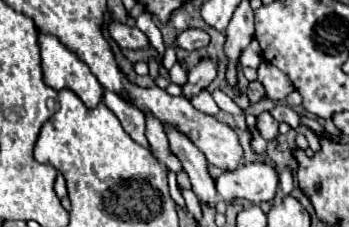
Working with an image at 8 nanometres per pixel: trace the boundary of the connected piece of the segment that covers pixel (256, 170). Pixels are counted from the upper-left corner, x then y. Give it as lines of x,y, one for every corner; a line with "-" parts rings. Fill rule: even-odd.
246,163
236,171
226,171
216,179
216,191
230,203
236,197
252,203
274,199
278,193
278,173
268,163

